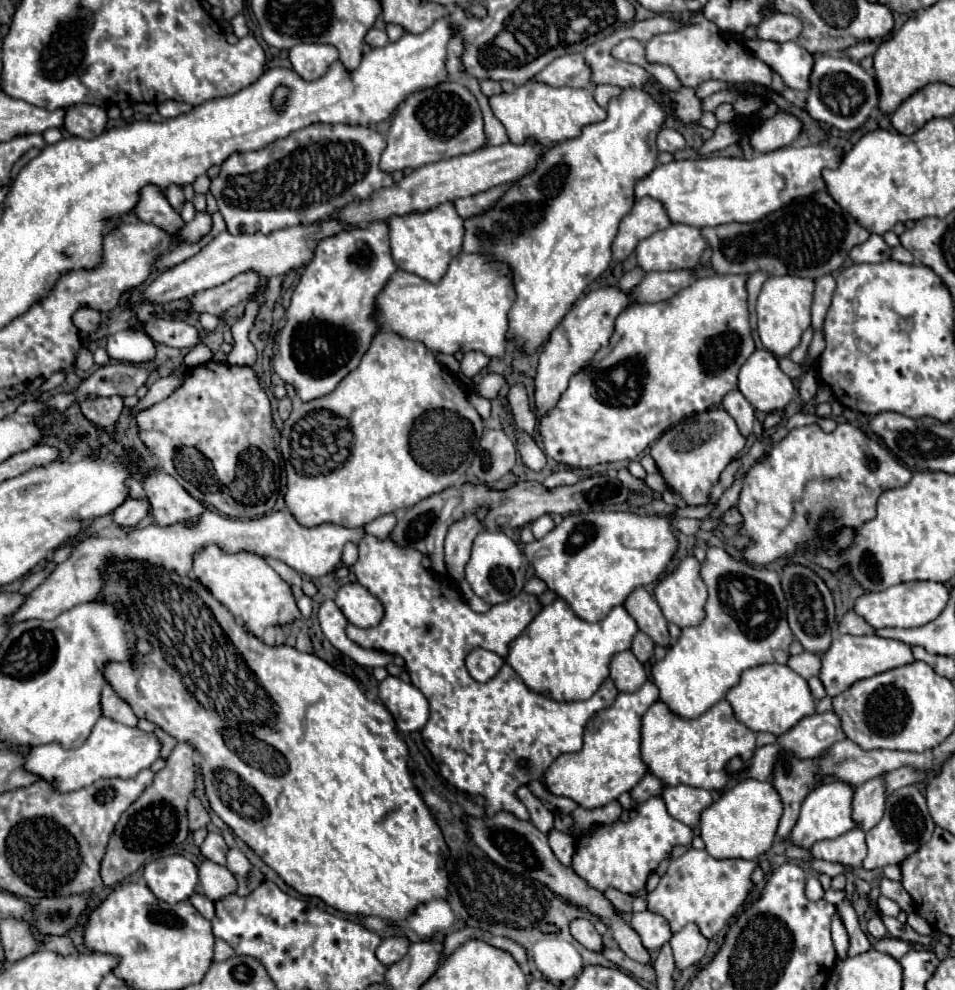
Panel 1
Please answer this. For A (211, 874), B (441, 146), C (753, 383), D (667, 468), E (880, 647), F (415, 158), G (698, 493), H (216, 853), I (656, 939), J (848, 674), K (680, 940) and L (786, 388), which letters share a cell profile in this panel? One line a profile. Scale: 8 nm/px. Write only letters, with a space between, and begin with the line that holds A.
A
B F
C L
D G
E J
H
I
K

